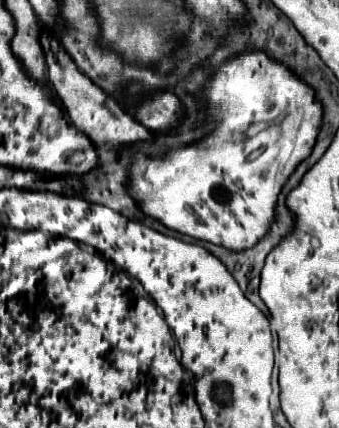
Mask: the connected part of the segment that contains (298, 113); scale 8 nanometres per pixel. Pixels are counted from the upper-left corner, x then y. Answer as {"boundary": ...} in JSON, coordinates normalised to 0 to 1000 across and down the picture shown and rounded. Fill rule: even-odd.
{"boundary":[[[723,124],[646,157],[622,194],[605,203],[605,236],[611,259],[628,269],[640,292],[634,311],[569,343],[516,348],[463,371],[398,362],[398,376],[381,390],[386,456],[410,470],[428,502],[469,512],[499,535],[687,586],[717,586],[746,577],[794,540],[817,456],[876,381],[912,367],[941,311],[953,259],[929,236],[923,208],[876,185],[853,161],[794,138],[782,124]],[[746,287],[823,287],[829,297],[805,301],[805,315],[794,311],[799,301],[782,301],[764,315],[735,320],[729,301]]]}

